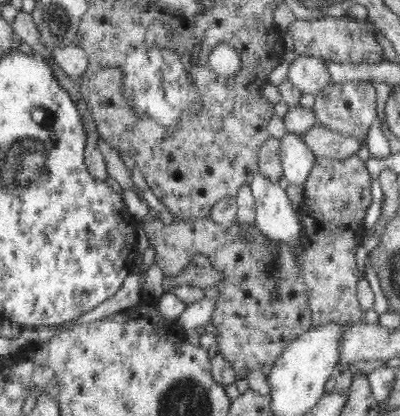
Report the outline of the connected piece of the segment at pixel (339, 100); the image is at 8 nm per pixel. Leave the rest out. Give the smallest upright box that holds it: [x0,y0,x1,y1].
[313,81,377,161]

